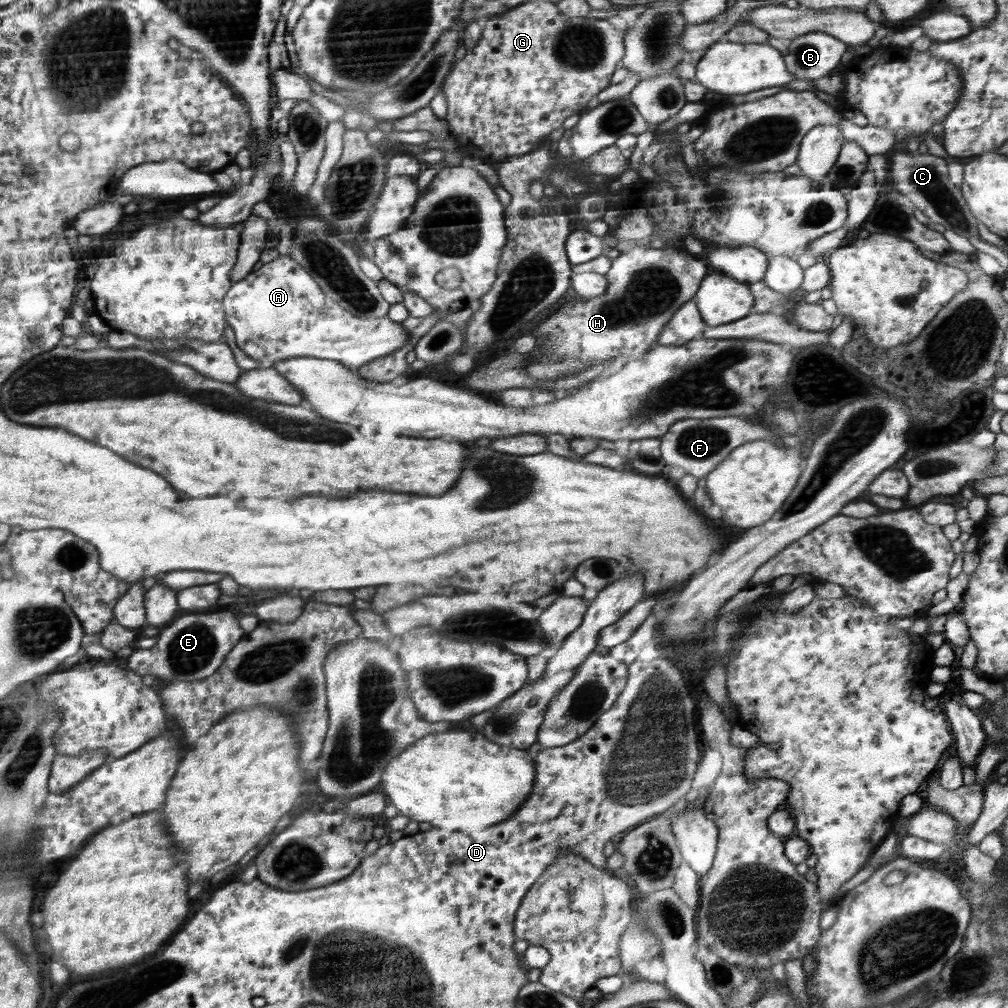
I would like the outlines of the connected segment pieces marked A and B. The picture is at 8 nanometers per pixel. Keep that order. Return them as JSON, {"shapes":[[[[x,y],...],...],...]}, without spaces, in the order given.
{"shapes":[[[[280,255],[232,284],[229,294],[224,298],[224,307],[234,330],[236,344],[246,356],[258,360],[260,368],[270,368],[275,366],[276,362],[295,356],[337,360],[348,368],[360,368],[371,360],[389,355],[410,343],[409,332],[401,322],[392,322],[387,316],[362,319],[342,308],[320,287],[312,274],[306,272],[290,255]]],[[[812,32],[788,43],[785,65],[798,80],[816,80],[828,76],[846,50],[846,43],[830,33]]]]}

